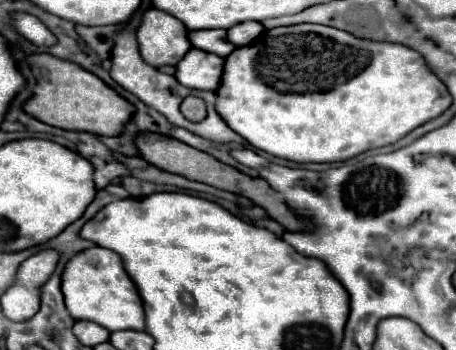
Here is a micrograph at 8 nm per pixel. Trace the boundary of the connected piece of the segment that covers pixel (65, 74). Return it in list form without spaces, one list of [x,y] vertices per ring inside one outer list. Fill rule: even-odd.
[[[32,54],[28,56],[28,64],[30,68],[42,68],[32,98],[24,102],[26,114],[34,116],[36,120],[62,130],[90,132],[96,136],[116,136],[130,120],[134,106],[80,64],[56,58],[52,54]]]

